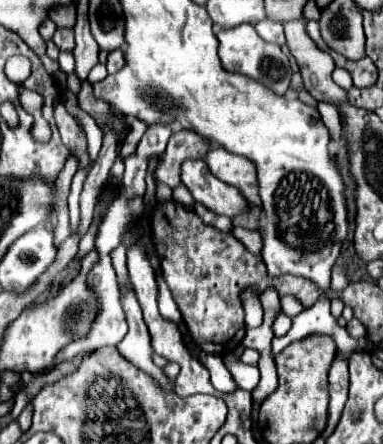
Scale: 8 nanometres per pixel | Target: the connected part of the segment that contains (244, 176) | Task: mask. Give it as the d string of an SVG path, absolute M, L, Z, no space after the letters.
M211 146L209 154L203 158L209 166L209 170L219 176L223 182L233 184L239 188L245 198L261 208L261 198L259 198L259 182L257 182L257 168L255 162L249 162L247 158L241 158L237 154L227 152L223 146Z

